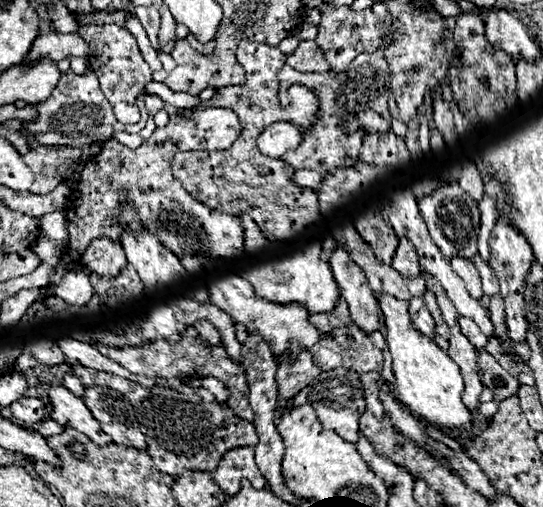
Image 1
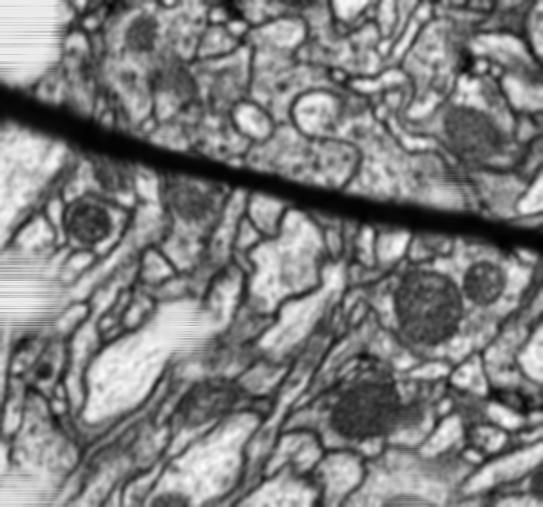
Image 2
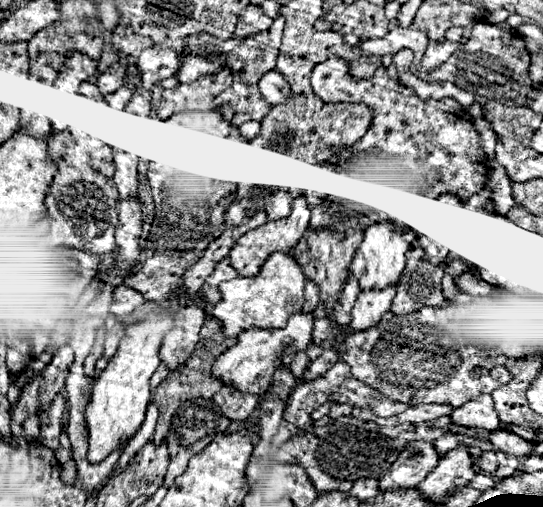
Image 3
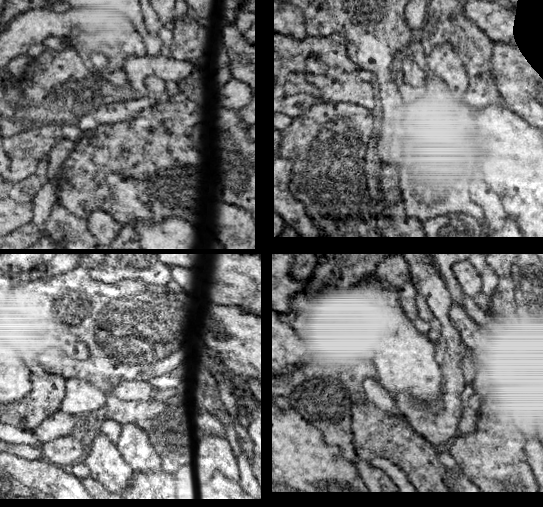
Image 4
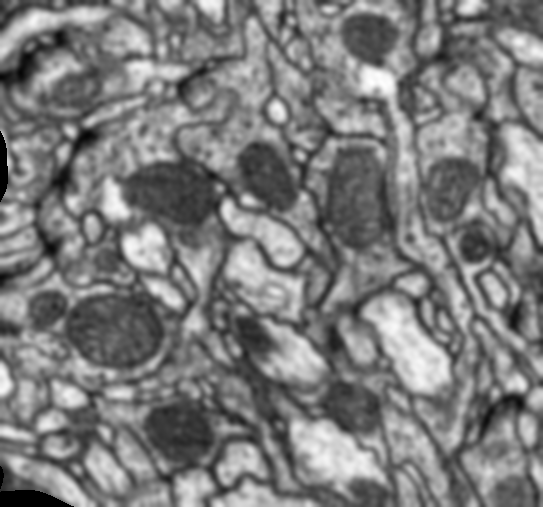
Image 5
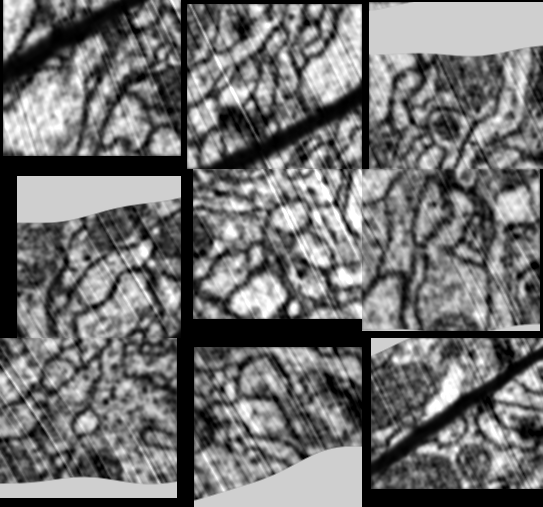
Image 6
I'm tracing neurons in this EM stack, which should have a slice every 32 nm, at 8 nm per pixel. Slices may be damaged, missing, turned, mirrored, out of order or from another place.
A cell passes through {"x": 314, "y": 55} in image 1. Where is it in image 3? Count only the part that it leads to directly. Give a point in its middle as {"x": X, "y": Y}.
{"x": 253, "y": 21}

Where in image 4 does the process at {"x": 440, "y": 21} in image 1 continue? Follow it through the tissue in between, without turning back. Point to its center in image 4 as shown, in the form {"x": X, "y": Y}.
{"x": 370, "y": 7}

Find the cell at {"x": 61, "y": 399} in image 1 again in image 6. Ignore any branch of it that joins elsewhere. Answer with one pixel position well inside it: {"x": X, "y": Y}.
{"x": 265, "y": 295}

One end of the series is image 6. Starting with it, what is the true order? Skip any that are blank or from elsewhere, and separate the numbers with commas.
6, 5, 4, 3, 2, 1

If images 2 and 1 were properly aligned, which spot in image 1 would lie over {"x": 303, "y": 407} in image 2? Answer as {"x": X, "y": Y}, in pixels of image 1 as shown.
{"x": 243, "y": 422}

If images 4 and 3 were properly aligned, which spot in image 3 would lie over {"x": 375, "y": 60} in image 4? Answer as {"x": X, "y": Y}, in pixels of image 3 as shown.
{"x": 158, "y": 66}

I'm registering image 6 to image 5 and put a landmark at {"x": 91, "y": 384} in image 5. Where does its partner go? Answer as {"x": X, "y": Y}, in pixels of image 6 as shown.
{"x": 265, "y": 200}

